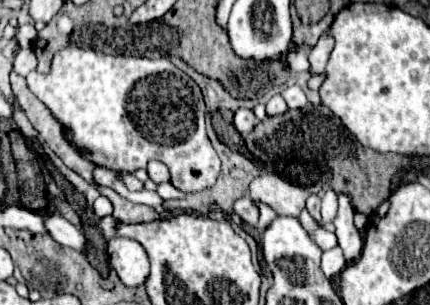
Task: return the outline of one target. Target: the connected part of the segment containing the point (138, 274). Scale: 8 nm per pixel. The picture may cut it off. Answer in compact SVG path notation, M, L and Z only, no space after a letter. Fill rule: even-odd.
M112 237L108 241L110 267L118 273L124 285L138 287L148 277L148 255L144 247L126 237Z

